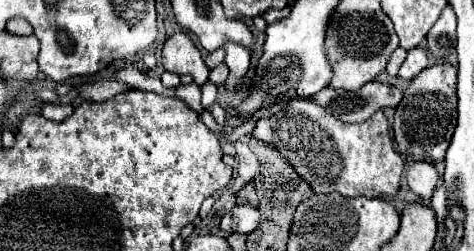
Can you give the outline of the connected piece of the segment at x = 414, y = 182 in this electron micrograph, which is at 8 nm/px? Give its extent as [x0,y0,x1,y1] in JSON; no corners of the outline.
[407,161,439,205]

